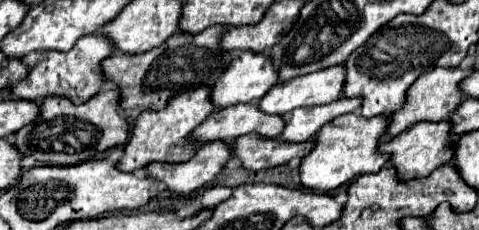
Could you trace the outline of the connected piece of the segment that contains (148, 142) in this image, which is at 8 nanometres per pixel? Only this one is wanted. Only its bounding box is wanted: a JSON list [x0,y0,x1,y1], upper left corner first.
[117,87,215,173]

